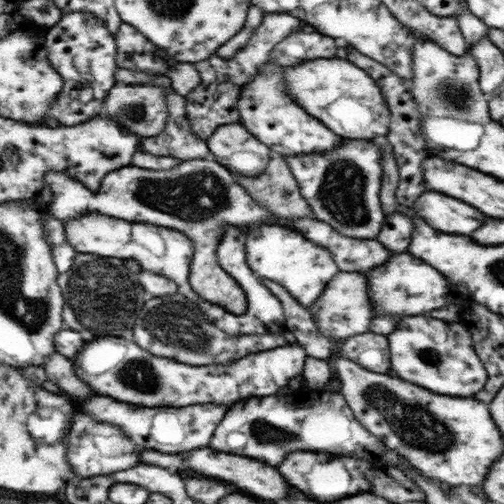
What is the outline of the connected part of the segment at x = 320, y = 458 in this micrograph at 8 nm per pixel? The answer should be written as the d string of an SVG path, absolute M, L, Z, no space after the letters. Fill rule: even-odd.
M296 450L288 454L285 460L276 467L283 475L286 474L286 478L290 478L290 484L292 484L294 488L298 488L298 490L302 491L308 485L308 474L312 472L320 462L328 462L330 458L334 458L334 456L330 456L330 454L318 454L318 452L312 451Z

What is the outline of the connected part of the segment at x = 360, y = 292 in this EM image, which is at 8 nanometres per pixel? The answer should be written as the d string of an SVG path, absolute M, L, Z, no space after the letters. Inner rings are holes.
M350 271L339 272L329 282L324 296L308 308L320 336L328 335L330 339L338 340L370 331L370 322L374 320L374 304L370 301L370 296L369 279L366 276L352 274Z

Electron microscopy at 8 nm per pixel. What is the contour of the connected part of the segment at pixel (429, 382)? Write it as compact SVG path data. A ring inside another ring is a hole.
M403 316L398 322L395 330L388 334L390 344L390 359L392 360L392 374L398 378L405 379L418 386L426 386L428 390L434 390L436 394L450 394L460 398L473 398L477 392L484 388L488 375L486 367L476 354L470 332L462 328L460 322L450 322L426 318L426 316Z

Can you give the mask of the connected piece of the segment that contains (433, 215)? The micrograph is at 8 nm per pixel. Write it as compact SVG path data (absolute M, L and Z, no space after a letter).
M426 192L416 200L414 210L418 210L418 216L428 224L434 226L434 230L442 230L446 234L472 234L476 228L484 224L488 216L484 216L474 206L456 200L442 192Z

